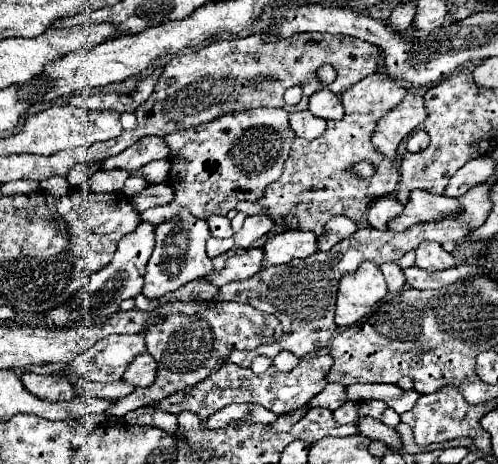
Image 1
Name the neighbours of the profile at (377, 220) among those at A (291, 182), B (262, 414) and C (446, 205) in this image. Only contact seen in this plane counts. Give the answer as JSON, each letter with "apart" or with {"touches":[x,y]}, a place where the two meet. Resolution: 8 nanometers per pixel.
{"A":{"touches":[378,198]},"B":"apart","C":{"touches":[395,218]}}

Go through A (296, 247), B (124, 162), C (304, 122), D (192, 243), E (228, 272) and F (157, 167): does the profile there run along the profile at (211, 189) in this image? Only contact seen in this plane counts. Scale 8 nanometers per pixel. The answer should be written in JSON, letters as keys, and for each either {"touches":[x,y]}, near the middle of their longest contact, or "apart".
{"A":"apart","B":{"touches":[167,145]},"C":{"touches":[290,126]},"D":{"touches":[177,214]},"E":"apart","F":{"touches":[169,169]}}

